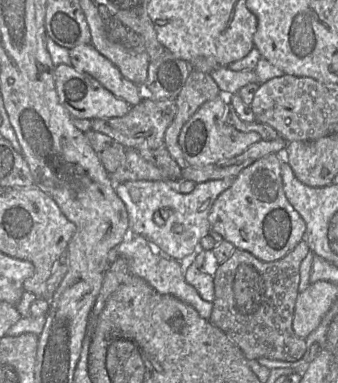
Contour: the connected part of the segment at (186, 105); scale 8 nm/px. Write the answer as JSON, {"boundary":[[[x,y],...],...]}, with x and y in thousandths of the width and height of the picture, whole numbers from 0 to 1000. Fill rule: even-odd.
{"boundary":[[[565,183],[544,225],[518,256],[524,295],[488,342],[485,384],[536,441],[556,431],[527,368],[536,337],[595,274],[645,248],[651,248],[651,232],[624,193]]]}

